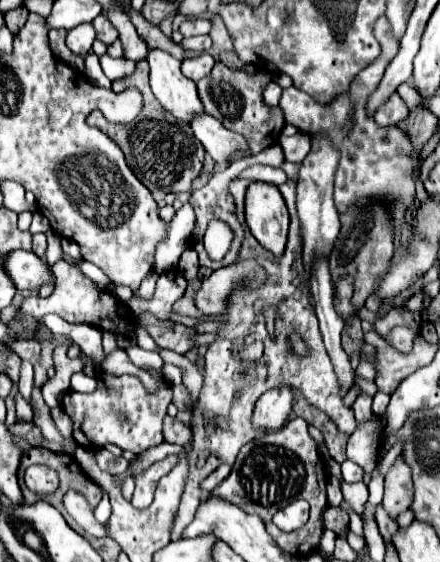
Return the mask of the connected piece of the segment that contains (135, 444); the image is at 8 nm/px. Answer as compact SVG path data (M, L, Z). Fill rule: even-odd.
M100 372L98 388L92 394L68 392L62 398L64 412L72 418L76 430L82 430L88 440L80 440L88 448L102 448L106 444L116 444L122 450L130 450L134 454L142 454L144 450L158 446L164 442L162 436L162 420L166 416L166 408L172 402L172 388L166 384L162 374L154 374L160 388L156 392L148 392L140 378L136 376L108 376ZM116 412L128 414L128 422L120 422Z

